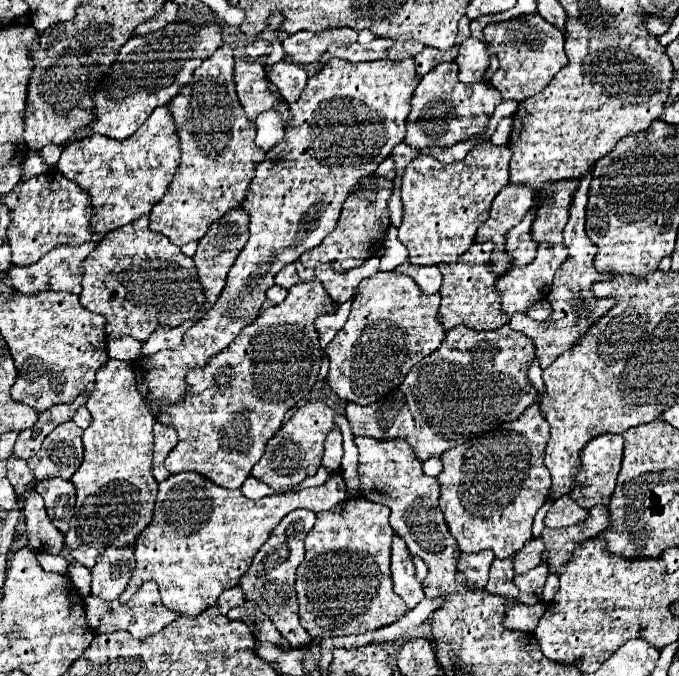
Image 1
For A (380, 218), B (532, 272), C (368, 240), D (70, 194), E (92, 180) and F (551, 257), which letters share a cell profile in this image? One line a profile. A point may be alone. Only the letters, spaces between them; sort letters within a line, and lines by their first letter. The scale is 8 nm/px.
A C
B F
D
E

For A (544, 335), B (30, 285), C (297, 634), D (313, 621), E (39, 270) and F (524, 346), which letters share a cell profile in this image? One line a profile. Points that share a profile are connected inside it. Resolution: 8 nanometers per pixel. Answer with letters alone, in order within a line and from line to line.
A
B E
C
D
F

